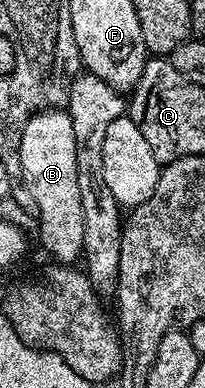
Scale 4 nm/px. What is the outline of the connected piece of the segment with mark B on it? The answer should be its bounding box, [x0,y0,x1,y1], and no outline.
[16,108,84,264]

